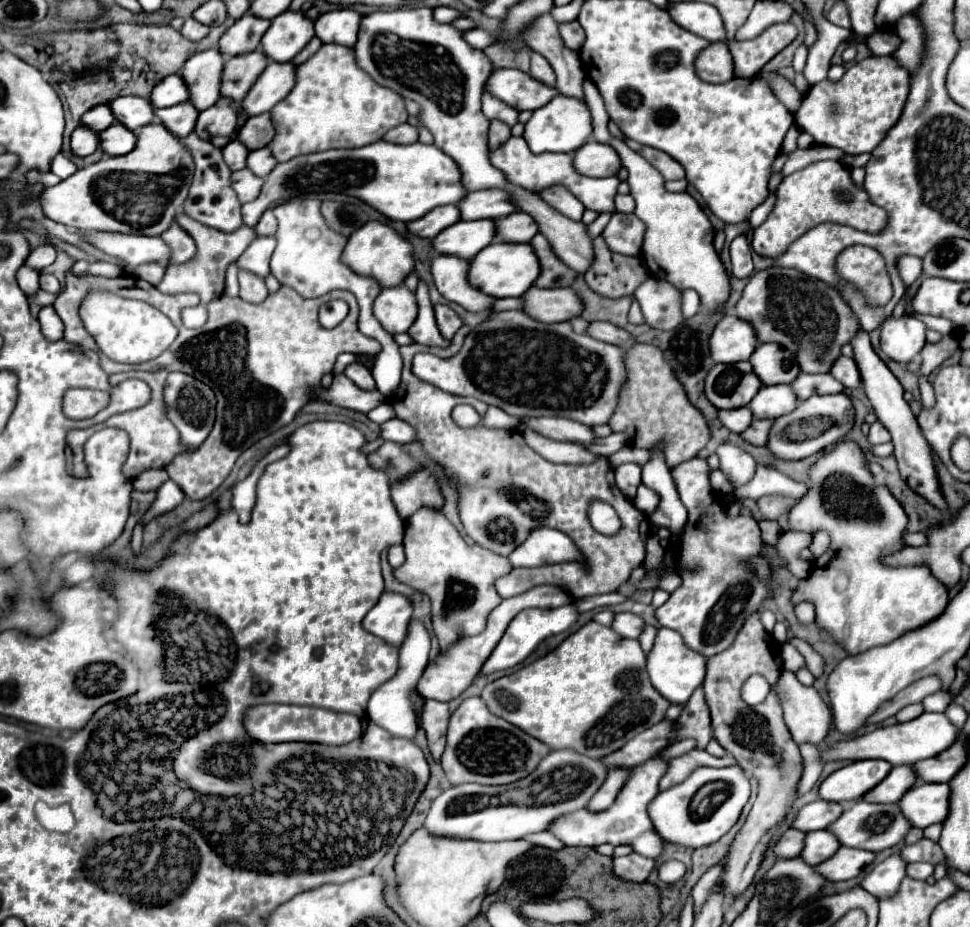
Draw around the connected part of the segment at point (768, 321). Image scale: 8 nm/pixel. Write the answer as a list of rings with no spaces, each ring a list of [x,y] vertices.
[[[766,268],[750,276],[734,314],[754,326],[758,344],[778,342],[790,350],[806,374],[828,374],[840,350],[860,330],[860,322],[838,288],[792,268]]]

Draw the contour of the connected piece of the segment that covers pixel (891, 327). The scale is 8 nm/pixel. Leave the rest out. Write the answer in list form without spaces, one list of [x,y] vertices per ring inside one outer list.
[[[902,316],[900,320],[886,318],[882,324],[882,338],[880,338],[882,350],[894,362],[908,364],[920,354],[924,346],[926,342],[924,332],[926,324],[912,316]]]

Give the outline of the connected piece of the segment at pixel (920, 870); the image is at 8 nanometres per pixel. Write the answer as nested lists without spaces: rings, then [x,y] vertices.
[[[918,862],[918,864],[908,864],[906,868],[906,874],[914,880],[926,880],[928,876],[932,876],[934,872],[934,866],[926,864],[926,862]]]

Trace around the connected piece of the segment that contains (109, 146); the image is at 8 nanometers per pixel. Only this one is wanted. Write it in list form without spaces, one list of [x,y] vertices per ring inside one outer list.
[[[114,122],[114,126],[108,126],[108,130],[100,132],[100,138],[100,150],[108,156],[128,154],[136,144],[136,134],[118,122]]]

